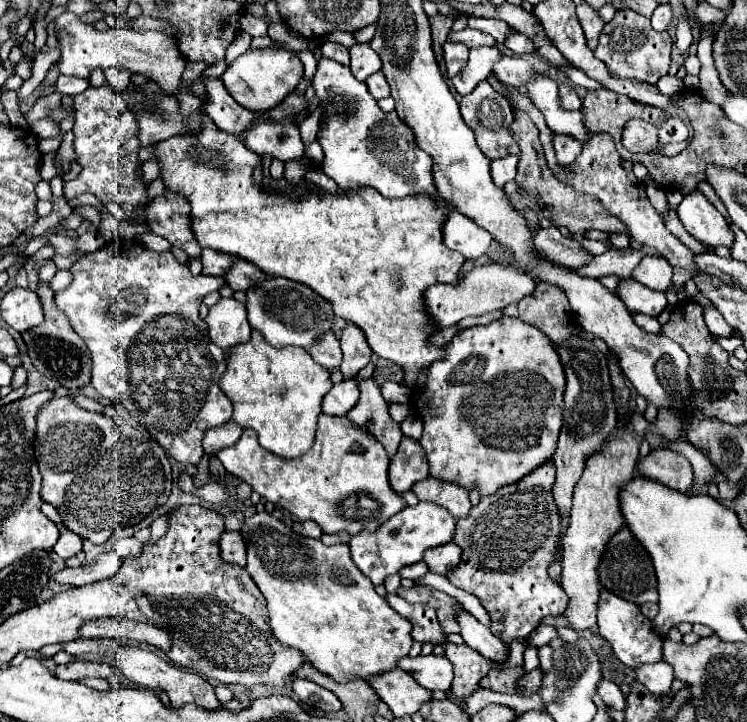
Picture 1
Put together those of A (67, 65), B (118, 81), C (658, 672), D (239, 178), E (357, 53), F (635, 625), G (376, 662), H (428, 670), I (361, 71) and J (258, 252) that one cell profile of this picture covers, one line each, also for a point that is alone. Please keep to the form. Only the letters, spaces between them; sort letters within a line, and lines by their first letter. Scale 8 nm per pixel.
A
B
C
D J
E I
F
G
H

